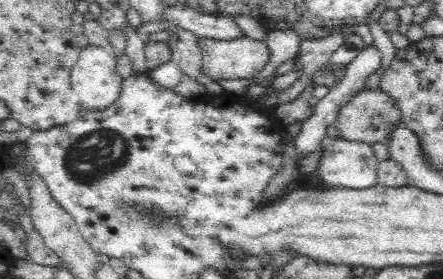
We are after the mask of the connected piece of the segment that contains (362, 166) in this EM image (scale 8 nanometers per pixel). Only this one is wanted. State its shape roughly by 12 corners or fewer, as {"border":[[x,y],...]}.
{"border":[[326,134],[316,176],[336,188],[378,184],[371,145]]}

